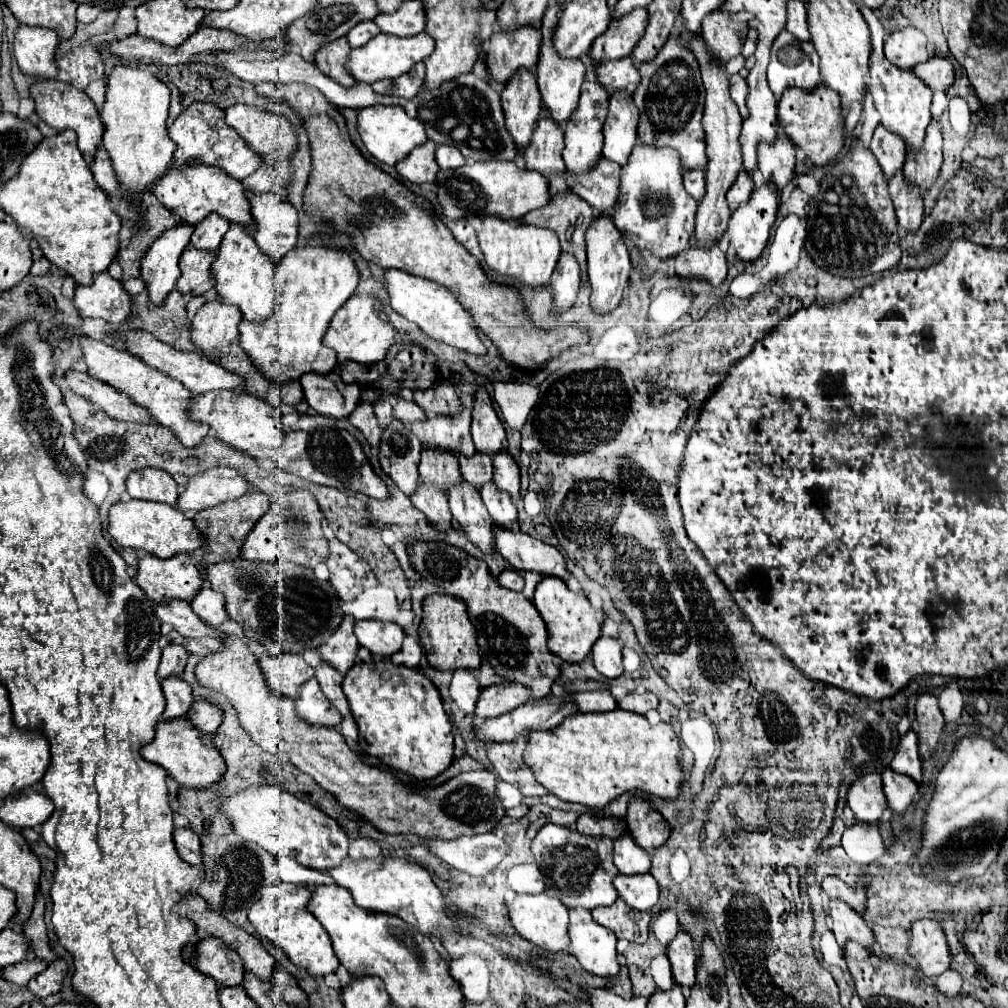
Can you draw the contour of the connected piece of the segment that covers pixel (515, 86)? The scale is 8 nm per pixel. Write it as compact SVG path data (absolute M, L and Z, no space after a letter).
M519 69L513 75L513 81L509 81L501 93L501 107L505 113L507 131L511 133L519 155L523 155L533 139L541 113L541 95L533 73Z

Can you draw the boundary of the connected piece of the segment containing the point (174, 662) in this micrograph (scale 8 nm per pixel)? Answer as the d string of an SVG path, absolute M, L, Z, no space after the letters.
M167 645L163 649L161 655L161 663L157 669L159 679L167 679L167 677L179 677L183 673L183 667L187 663L187 651L181 645Z

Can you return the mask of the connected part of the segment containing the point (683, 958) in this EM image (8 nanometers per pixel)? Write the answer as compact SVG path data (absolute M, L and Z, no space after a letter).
M679 929L673 943L667 947L667 957L673 967L673 979L685 991L693 989L695 983L695 963L697 963L697 947L691 937Z

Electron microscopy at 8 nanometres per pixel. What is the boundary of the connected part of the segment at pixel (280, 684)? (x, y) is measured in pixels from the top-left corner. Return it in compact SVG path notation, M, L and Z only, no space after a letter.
M267 652L257 657L269 689L281 697L295 697L301 683L315 677L315 669L303 659L303 655L281 653L269 657Z

